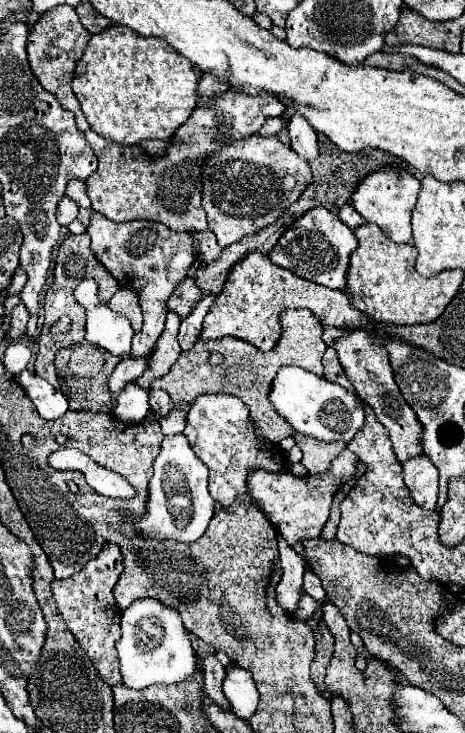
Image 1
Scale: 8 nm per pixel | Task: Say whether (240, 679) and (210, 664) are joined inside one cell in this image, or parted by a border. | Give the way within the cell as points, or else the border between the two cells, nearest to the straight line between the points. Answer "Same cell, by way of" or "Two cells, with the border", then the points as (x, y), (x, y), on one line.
Two cells, with the border (225, 668), (226, 676), (224, 677), (222, 689), (224, 695), (226, 696), (226, 699), (228, 700), (228, 703), (230, 703), (232, 712)

